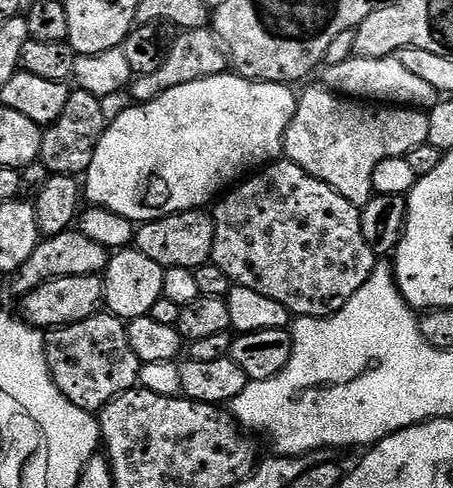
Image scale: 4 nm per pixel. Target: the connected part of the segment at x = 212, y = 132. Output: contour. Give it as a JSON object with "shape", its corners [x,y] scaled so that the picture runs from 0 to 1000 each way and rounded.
{"shape":[[[501,148],[477,156],[459,156],[450,164],[424,164],[424,172],[397,172],[389,180],[362,189],[362,197],[353,197],[344,205],[289,215],[252,250],[236,256],[230,279],[212,303],[212,320],[203,320],[203,336],[190,346],[185,359],[188,412],[201,422],[238,426],[298,459],[333,455],[389,434],[433,430],[453,424],[457,420],[453,414],[466,412],[464,416],[470,416],[483,400],[506,391],[545,352],[558,350],[563,342],[585,342],[589,336],[625,322],[631,264],[658,219],[658,201],[640,184],[647,182],[627,168],[561,168],[552,160],[532,160],[521,150]]]}

